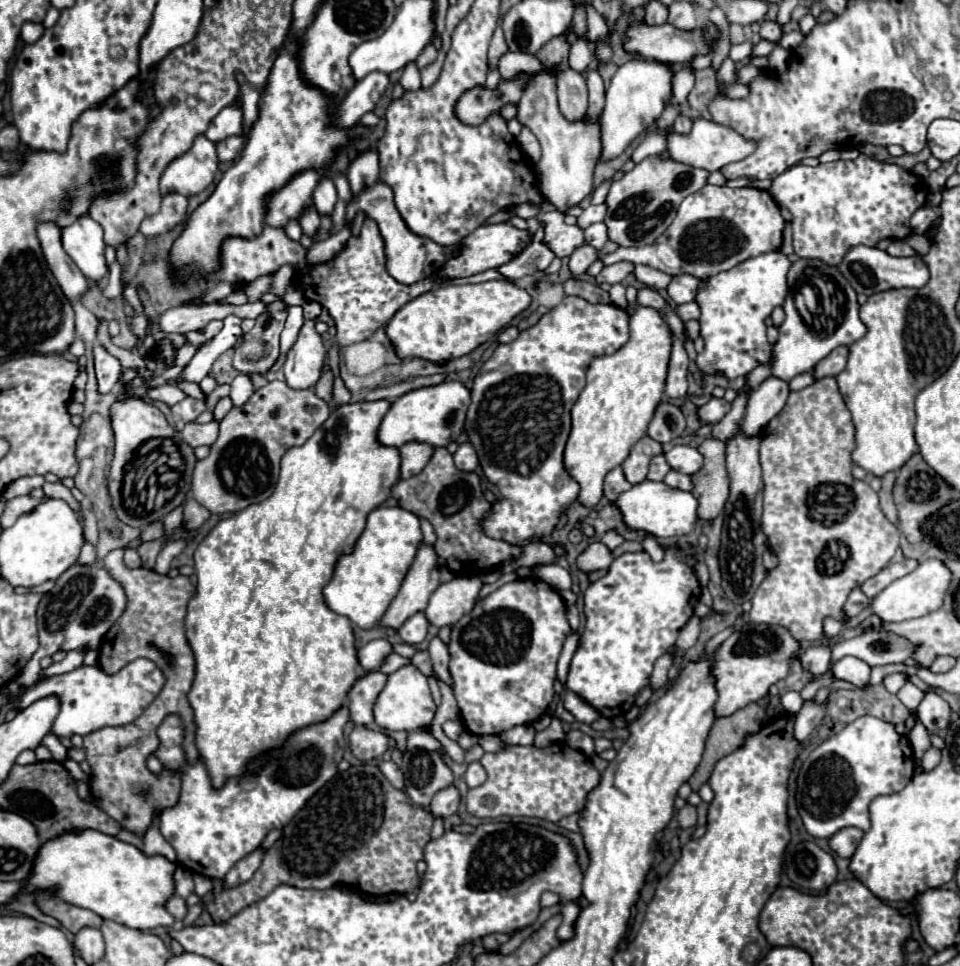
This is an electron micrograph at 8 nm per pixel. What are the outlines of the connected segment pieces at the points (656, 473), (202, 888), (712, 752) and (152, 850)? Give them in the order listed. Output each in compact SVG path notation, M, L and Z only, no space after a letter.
M661 453L661 455L655 455L655 457L651 459L647 479L649 479L649 481L663 481L663 477L667 475L667 471L669 471L669 469L671 469L671 467L669 467L669 463L667 463L665 455L663 455L663 453Z
M195 875L195 893L199 897L203 897L209 891L213 891L213 881L209 877L205 877L205 875Z
M751 703L743 709L739 709L737 713L733 713L731 717L715 719L715 723L709 731L703 759L689 779L689 785L693 791L697 791L703 783L709 781L709 775L711 775L717 759L733 753L737 747L741 747L741 743L745 741L745 737L749 733L761 729L761 715L765 715L765 709L759 703Z
M155 811L155 815L153 815L151 827L145 831L145 837L143 837L145 847L143 847L143 851L145 851L147 855L163 855L163 857L167 857L169 861L175 861L175 851L173 851L173 847L165 841L165 837L159 833L159 829L157 829L157 825L155 825L155 817L157 817L157 811Z

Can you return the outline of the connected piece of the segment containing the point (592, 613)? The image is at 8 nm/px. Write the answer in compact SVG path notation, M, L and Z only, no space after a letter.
M689 543L665 547L661 563L653 563L647 551L623 553L611 563L607 575L585 591L587 621L565 685L603 717L621 717L633 707L633 697L649 685L653 663L673 649L679 629L693 615L701 585L687 563L689 551Z

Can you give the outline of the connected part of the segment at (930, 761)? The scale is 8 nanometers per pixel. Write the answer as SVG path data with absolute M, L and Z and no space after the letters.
M935 747L927 749L925 755L921 757L921 763L923 763L923 769L925 769L925 771L931 771L933 767L937 767L939 761L941 761L941 751L935 749Z

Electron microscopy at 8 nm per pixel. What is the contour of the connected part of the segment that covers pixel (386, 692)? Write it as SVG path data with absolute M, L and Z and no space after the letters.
M403 665L395 673L391 673L387 679L387 685L379 693L373 707L375 723L385 731L417 731L417 729L425 731L431 727L431 719L435 711L437 707L431 699L427 677L415 665Z

